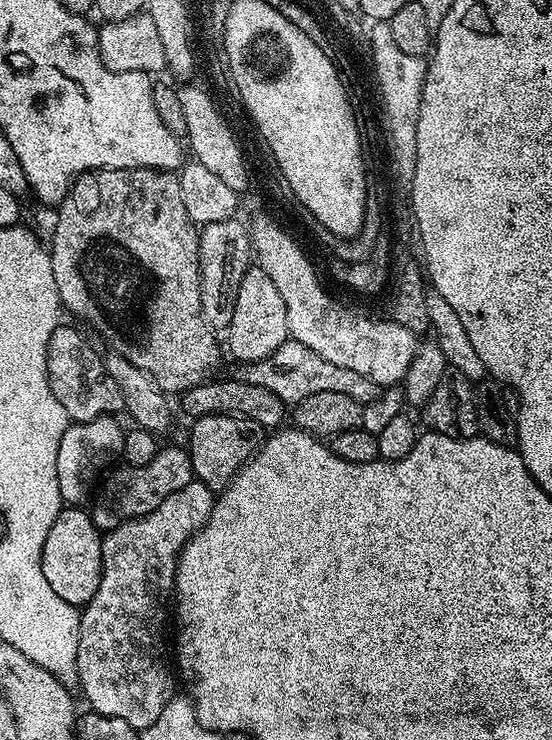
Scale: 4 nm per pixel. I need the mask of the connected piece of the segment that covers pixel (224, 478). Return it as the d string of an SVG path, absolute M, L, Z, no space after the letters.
M210 414L198 416L191 421L192 444L187 445L188 457L192 460L192 474L214 494L227 488L237 472L255 456L266 439L266 430L258 422L245 416Z

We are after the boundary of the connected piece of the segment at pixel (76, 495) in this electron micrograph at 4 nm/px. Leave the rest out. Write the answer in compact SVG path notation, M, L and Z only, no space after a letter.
M110 415L81 424L72 422L62 434L62 442L58 446L58 490L65 505L87 505L93 499L94 489L101 479L100 471L107 464L115 465L115 460L123 453L125 429L120 428L116 419L115 415Z

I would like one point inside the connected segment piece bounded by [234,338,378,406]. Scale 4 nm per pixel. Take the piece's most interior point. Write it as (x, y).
(293, 372)

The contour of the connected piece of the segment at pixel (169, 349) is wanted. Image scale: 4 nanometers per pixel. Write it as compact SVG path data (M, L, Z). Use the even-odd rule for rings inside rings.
M93 168L91 172L82 172L73 180L57 212L60 213L56 216L56 229L52 232L50 251L54 266L54 282L58 282L58 294L63 311L73 312L80 320L88 319L89 326L108 343L107 347L111 351L122 354L126 362L134 362L138 370L146 370L146 374L150 374L150 378L158 382L158 386L165 394L179 394L205 383L215 373L212 371L220 360L220 352L222 356L222 348L221 345L220 348L216 345L217 333L203 317L200 293L200 237L197 225L193 224L186 214L179 175L175 171L162 168ZM100 308L105 308L108 316L100 316Z

